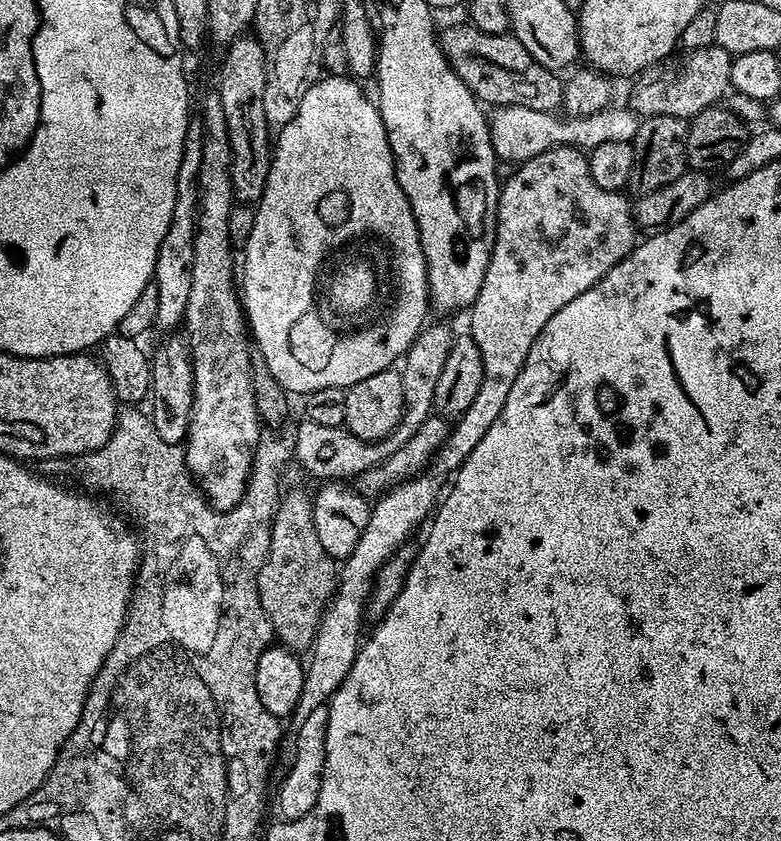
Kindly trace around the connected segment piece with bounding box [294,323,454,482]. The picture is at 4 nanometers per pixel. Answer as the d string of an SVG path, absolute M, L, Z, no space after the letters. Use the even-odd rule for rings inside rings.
M429 323L409 346L408 353L402 357L398 368L404 387L404 416L400 419L400 425L385 440L360 440L345 427L318 426L318 422L305 419L304 424L294 428L295 463L300 463L310 475L317 476L317 481L344 482L349 478L361 476L366 470L390 458L394 450L406 446L406 442L410 442L410 438L414 438L414 434L418 434L420 427L433 415L434 390L438 387L442 366L446 366L446 354L450 354L453 339L454 332L446 325Z

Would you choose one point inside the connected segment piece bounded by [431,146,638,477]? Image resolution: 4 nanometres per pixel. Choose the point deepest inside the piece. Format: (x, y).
(557, 232)

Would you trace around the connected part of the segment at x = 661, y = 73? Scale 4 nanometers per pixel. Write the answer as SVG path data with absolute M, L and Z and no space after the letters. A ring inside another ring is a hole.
M716 43L705 48L677 51L635 77L636 85L632 88L630 107L641 118L673 116L689 121L702 110L717 107L729 95L732 86L730 66L733 59L733 56Z

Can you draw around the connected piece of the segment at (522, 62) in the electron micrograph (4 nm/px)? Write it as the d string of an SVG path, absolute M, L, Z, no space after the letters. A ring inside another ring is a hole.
M461 22L453 28L448 28L439 33L440 47L444 49L444 57L448 59L448 65L466 82L466 86L476 95L476 99L485 105L491 106L526 106L530 110L542 110L543 112L556 112L563 102L564 85L561 78L551 68L542 66L534 58L530 58L530 50L522 46L515 36L499 36L498 34L482 34L472 24Z

